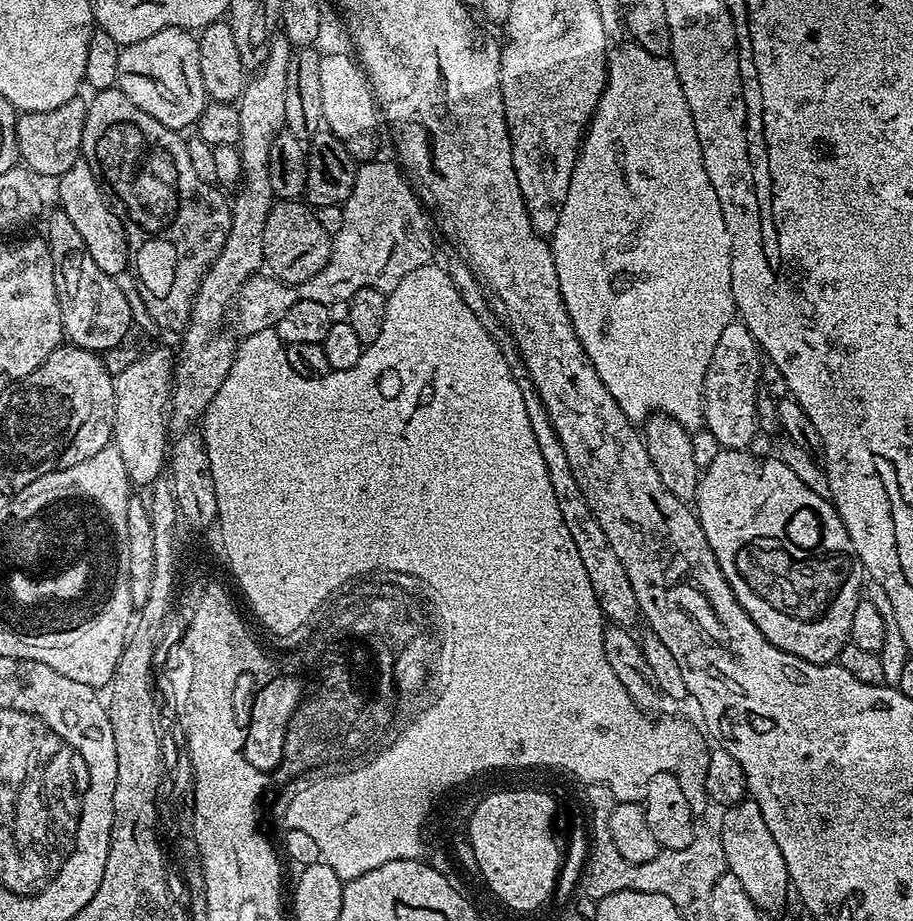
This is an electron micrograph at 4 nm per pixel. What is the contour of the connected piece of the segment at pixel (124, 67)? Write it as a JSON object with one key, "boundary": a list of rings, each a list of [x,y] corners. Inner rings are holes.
{"boundary":[[[163,28],[142,42],[121,47],[118,58],[120,91],[150,118],[158,118],[162,126],[184,130],[187,124],[195,125],[204,112],[206,97],[202,86],[202,70],[198,70],[197,37],[183,28]]]}

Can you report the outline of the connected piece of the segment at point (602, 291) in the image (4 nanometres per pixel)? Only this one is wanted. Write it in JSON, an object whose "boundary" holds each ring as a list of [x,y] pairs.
{"boundary":[[[635,46],[627,47],[620,48],[617,52],[615,49],[608,57],[608,80],[604,83],[604,93],[600,96],[600,104],[596,107],[596,112],[586,129],[586,135],[582,141],[582,147],[577,155],[576,165],[570,178],[570,186],[566,190],[566,202],[560,211],[556,229],[560,232],[576,232],[576,228],[596,228],[596,360],[592,365],[598,374],[598,378],[602,378],[606,390],[610,390],[614,402],[618,402],[618,406],[627,414],[629,420],[633,422],[643,422],[653,413],[656,413],[673,416],[678,423],[692,430],[695,429],[695,424],[699,425],[704,419],[706,366],[710,366],[710,358],[714,354],[714,346],[718,346],[718,338],[722,338],[722,330],[726,330],[726,326],[733,323],[734,317],[737,315],[734,294],[732,293],[732,243],[730,242],[730,234],[726,230],[726,218],[722,214],[722,206],[718,202],[718,194],[714,194],[714,186],[710,186],[710,174],[706,174],[706,166],[702,162],[702,146],[698,142],[698,134],[694,130],[694,118],[690,114],[690,106],[686,102],[686,94],[682,94],[682,86],[676,73],[676,67],[672,65],[672,61],[668,56],[655,56]]]}

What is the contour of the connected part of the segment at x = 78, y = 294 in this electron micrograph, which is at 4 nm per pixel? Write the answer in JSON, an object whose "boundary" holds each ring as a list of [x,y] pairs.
{"boundary":[[[61,208],[54,209],[48,220],[46,239],[51,251],[56,296],[67,341],[77,348],[97,354],[121,345],[133,327],[131,306],[115,277],[99,269],[91,258],[82,236]]]}

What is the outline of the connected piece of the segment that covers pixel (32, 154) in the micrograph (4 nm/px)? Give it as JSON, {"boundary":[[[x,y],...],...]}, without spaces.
{"boundary":[[[80,98],[66,102],[54,110],[23,113],[16,121],[16,151],[19,159],[37,177],[64,176],[66,170],[70,170],[70,166],[74,166],[81,159],[82,130],[87,113],[88,105]]]}

